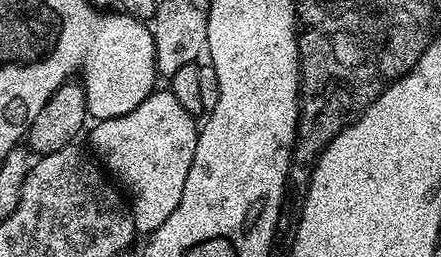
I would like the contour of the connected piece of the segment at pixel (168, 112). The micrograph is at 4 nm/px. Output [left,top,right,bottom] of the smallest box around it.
[89,91,200,235]

